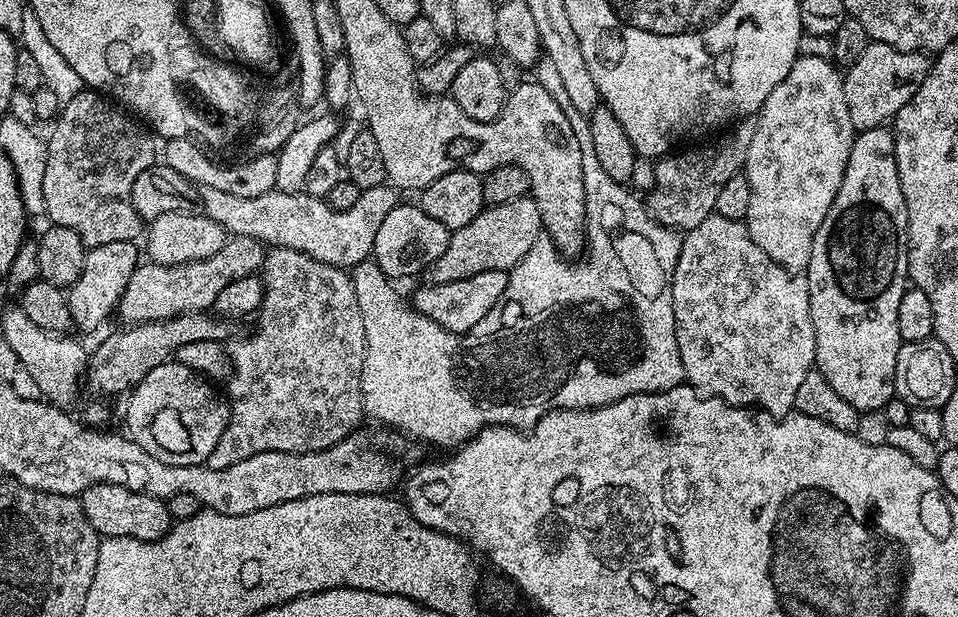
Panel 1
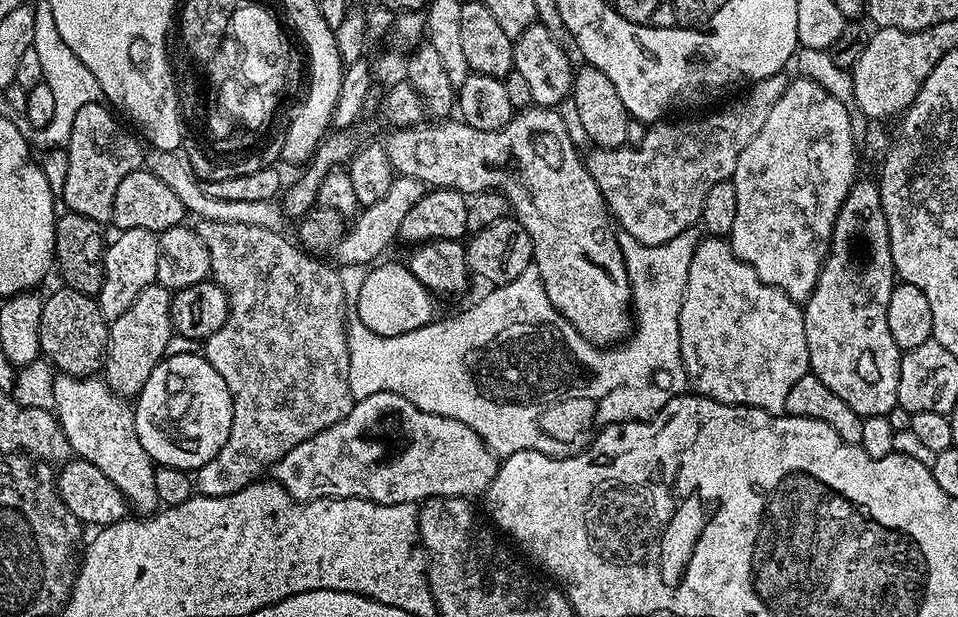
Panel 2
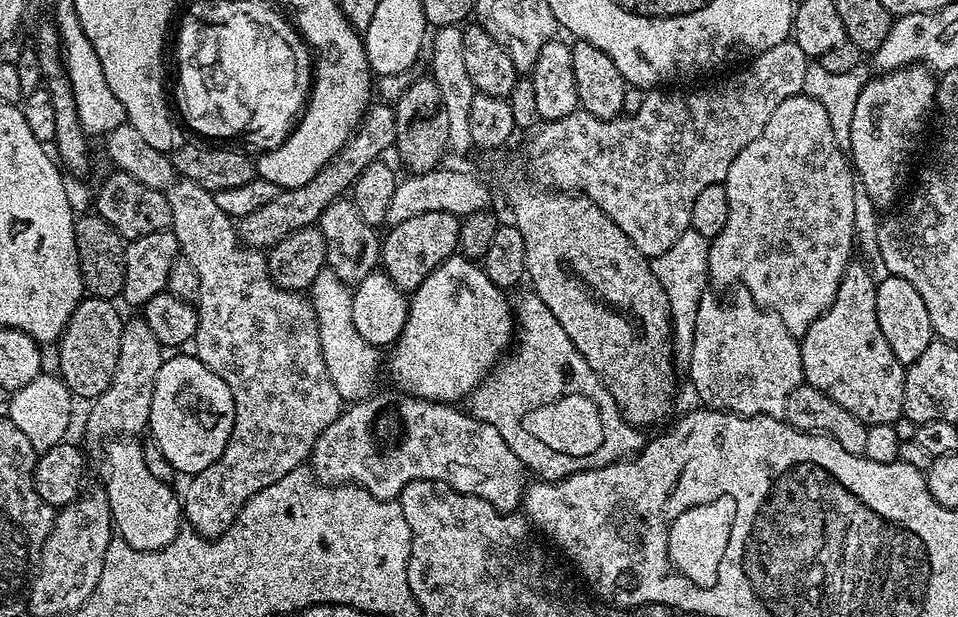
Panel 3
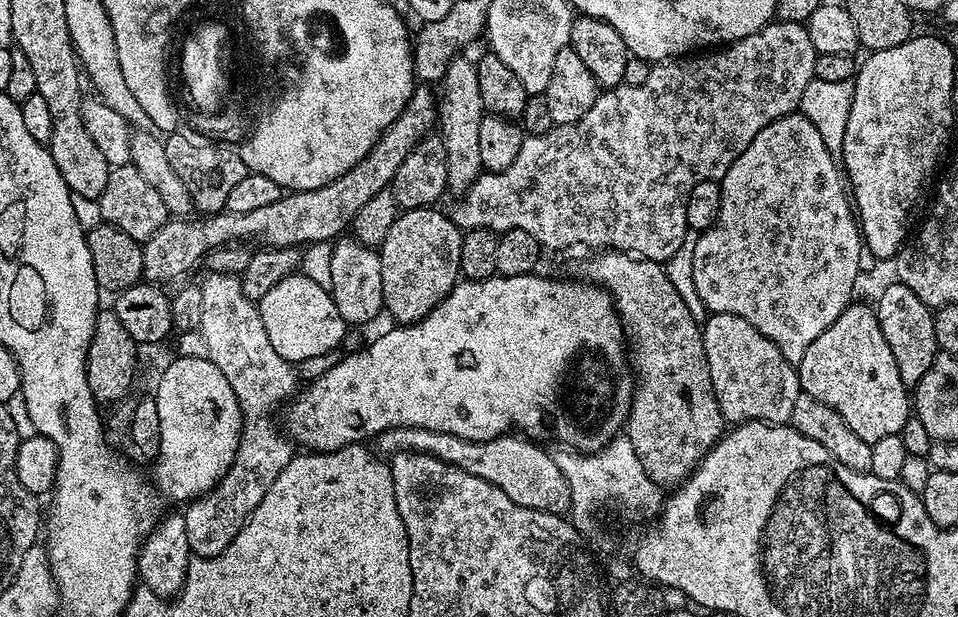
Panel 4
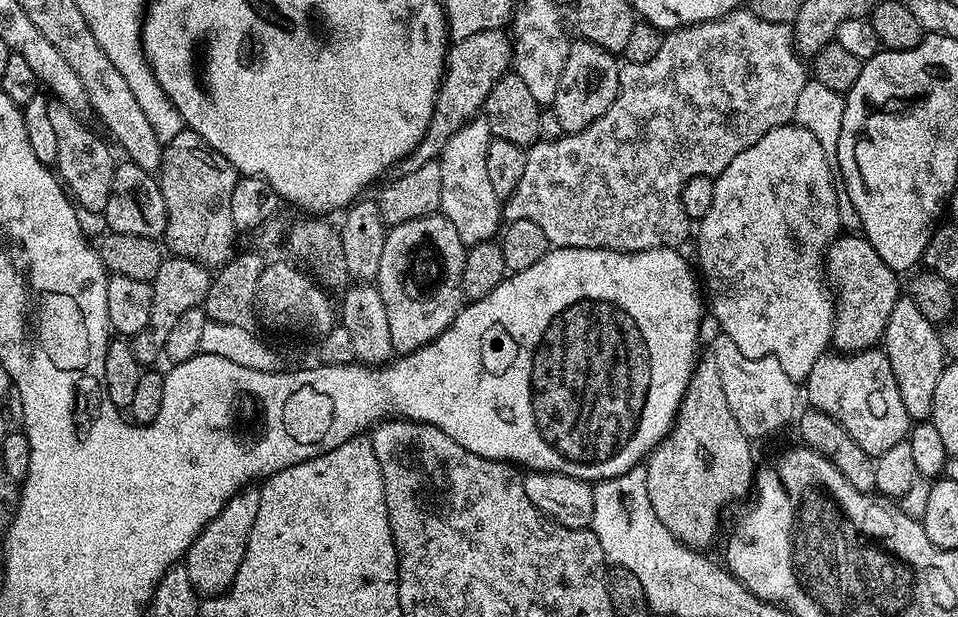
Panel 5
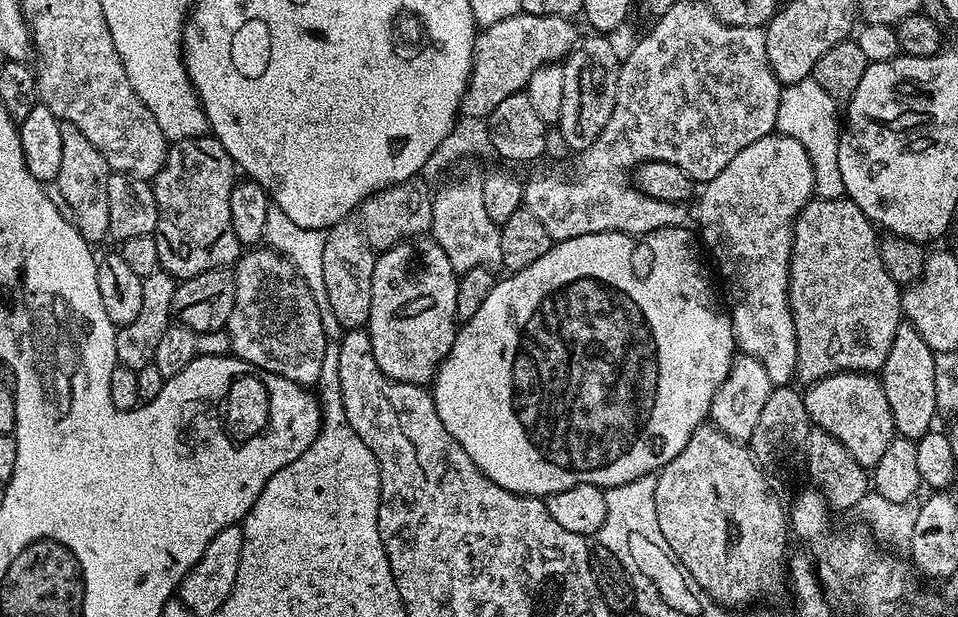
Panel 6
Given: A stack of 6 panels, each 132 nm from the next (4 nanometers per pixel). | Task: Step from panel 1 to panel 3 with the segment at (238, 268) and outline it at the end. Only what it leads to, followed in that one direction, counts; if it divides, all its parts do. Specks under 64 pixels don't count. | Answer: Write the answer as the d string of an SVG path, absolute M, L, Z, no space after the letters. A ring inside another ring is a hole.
M143 318L129 319L122 330L122 350L118 350L118 370L114 370L114 382L106 386L101 396L91 401L88 425L84 432L94 443L103 445L113 438L136 438L149 427L154 402L154 386L158 370L164 365L165 349L161 348L154 330Z

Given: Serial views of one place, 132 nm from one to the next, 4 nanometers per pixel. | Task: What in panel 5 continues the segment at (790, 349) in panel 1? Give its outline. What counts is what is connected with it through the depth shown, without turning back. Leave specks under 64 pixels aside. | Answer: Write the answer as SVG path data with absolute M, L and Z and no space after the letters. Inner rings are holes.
M717 335L717 340L710 348L710 355L716 359L718 378L722 378L722 391L726 393L726 406L730 406L730 414L738 421L738 426L749 438L768 436L776 432L788 419L795 417L797 381L791 380L782 370L774 357L757 354L748 356L729 336Z

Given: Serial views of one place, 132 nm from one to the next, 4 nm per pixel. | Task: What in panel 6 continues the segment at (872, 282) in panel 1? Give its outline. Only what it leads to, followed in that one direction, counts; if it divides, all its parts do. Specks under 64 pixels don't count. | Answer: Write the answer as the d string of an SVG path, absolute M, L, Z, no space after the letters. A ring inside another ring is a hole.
M836 372L821 380L815 380L803 389L804 405L815 427L834 434L854 460L869 470L876 467L886 446L896 436L894 414L890 414L890 402L886 402L886 390L879 375L866 372Z

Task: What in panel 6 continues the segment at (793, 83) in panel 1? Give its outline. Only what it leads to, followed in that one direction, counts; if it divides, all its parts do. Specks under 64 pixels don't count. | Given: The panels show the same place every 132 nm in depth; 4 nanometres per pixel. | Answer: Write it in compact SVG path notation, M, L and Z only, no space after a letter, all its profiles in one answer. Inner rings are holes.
M771 134L739 151L716 178L703 185L702 190L698 236L706 252L708 247L709 254L720 267L724 288L732 303L730 315L736 347L743 355L753 356L766 366L772 385L791 385L796 376L796 331L788 301L792 227L816 190L816 175L810 158L806 150L802 150L802 142L794 142L794 138L789 136Z

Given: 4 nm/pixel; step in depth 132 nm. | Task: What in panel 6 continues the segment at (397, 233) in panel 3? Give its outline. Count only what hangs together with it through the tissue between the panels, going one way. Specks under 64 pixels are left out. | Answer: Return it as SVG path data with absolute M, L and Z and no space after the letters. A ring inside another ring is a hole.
M413 238L385 248L374 262L374 278L370 282L370 318L366 331L374 350L374 362L392 380L431 385L440 364L450 354L458 331L456 303L458 302L458 276L446 253L436 240Z

